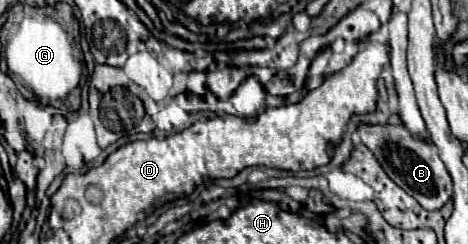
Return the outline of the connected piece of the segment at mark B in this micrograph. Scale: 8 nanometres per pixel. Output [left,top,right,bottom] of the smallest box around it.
[358,126,452,210]

